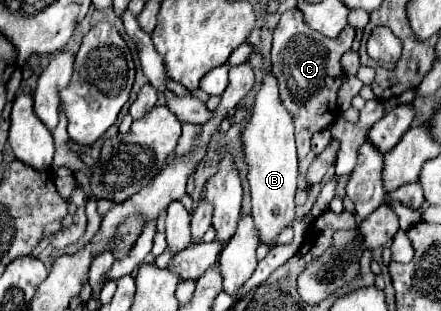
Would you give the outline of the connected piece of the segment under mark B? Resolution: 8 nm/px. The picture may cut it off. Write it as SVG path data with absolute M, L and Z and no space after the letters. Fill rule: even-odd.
M269 71L261 79L261 87L255 93L255 103L251 107L251 115L241 127L239 139L243 145L243 155L247 163L247 179L251 187L251 203L253 203L253 221L259 229L261 243L269 245L273 239L293 223L295 217L295 189L297 189L297 151L293 137L293 117L283 107L277 87L277 77Z

